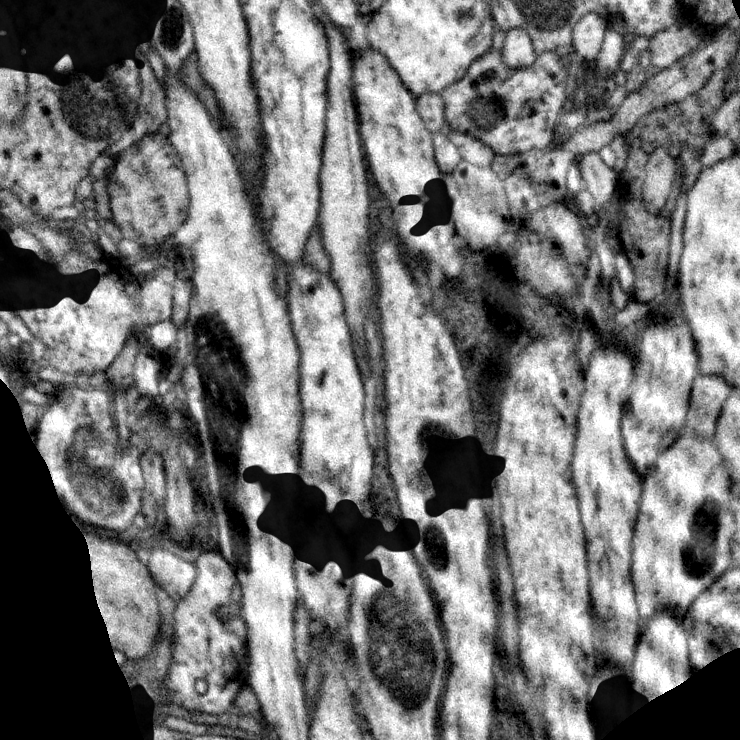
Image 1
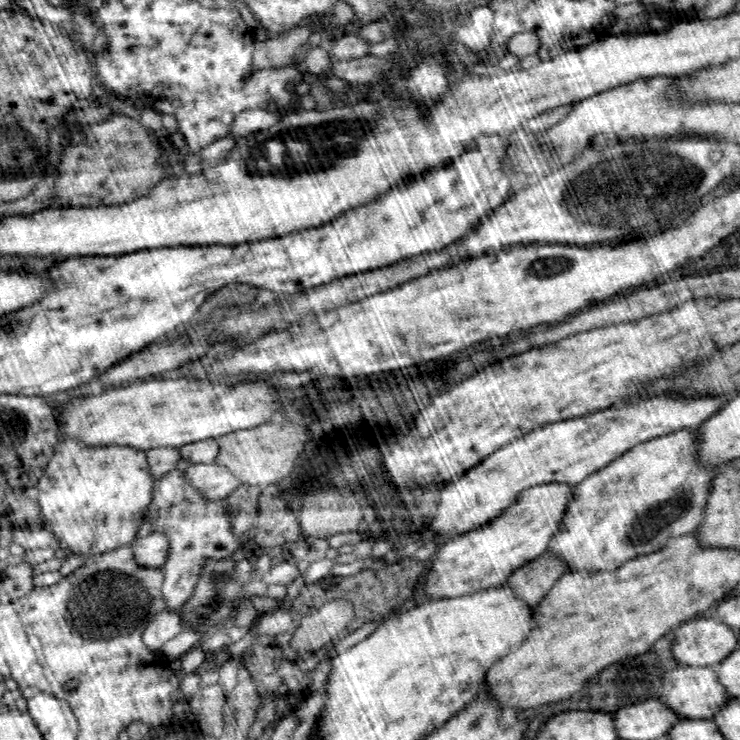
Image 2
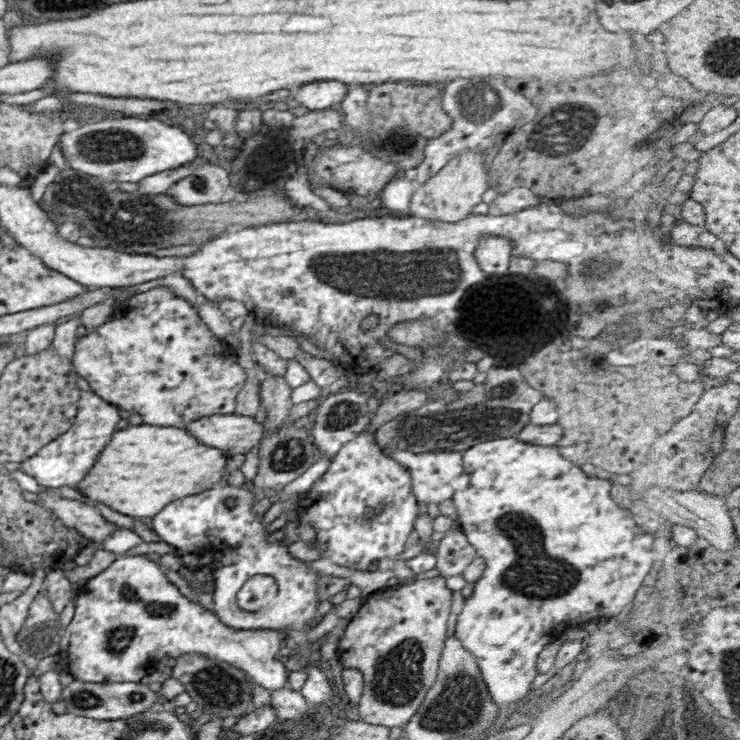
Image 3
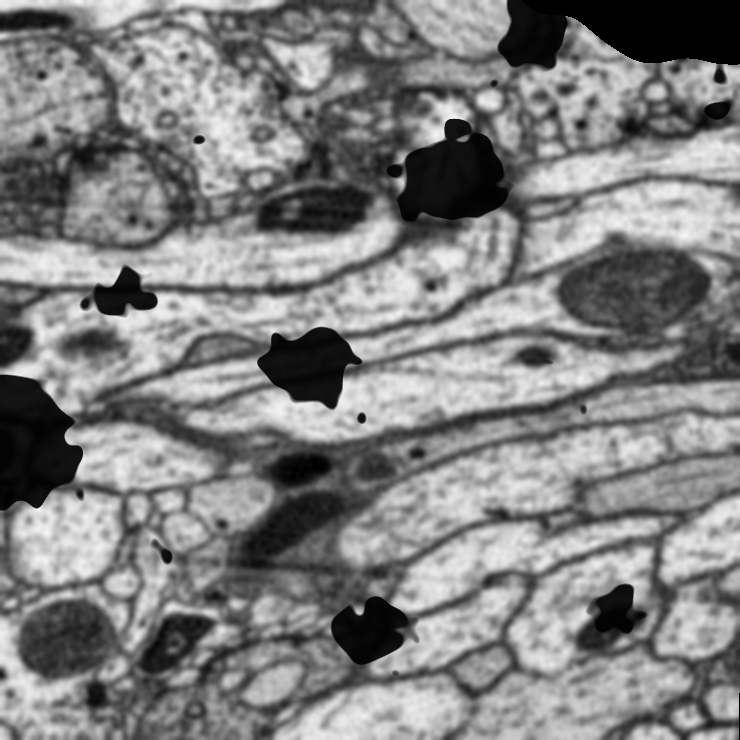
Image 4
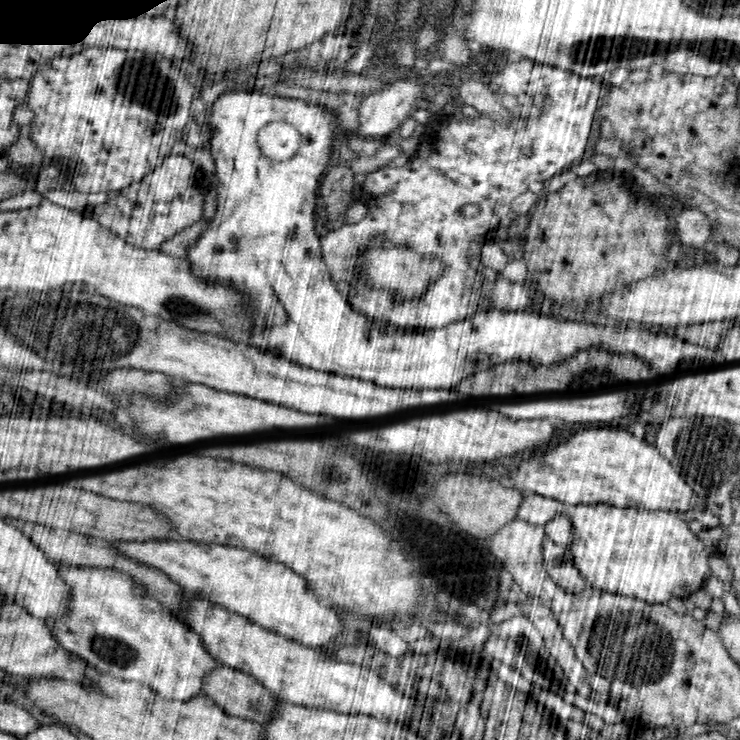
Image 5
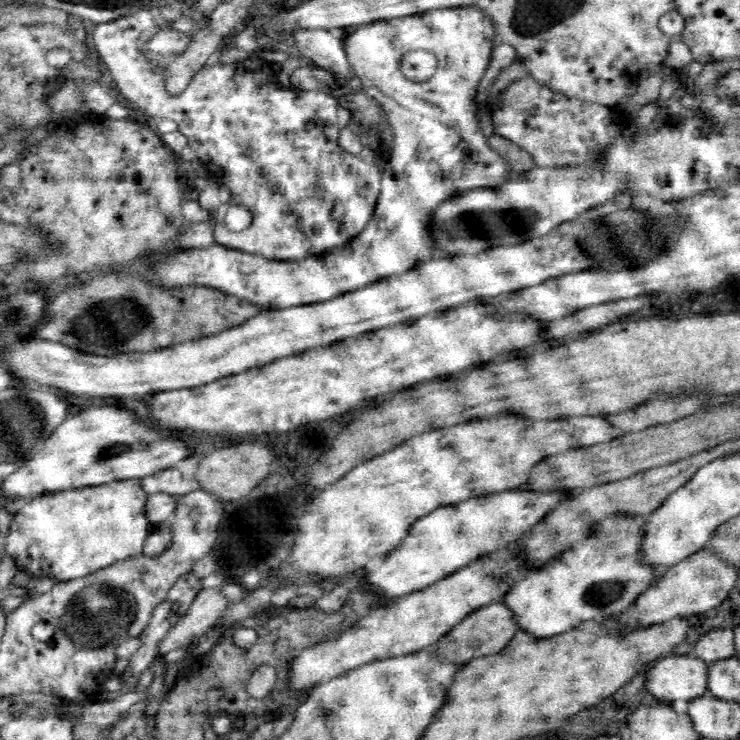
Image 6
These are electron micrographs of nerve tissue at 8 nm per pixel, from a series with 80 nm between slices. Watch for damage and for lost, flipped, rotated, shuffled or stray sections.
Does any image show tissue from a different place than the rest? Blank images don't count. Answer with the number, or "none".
3

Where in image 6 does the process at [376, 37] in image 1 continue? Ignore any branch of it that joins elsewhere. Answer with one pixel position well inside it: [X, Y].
[65, 535]

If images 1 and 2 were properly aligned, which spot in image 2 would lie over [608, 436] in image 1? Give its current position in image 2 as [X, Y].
[533, 468]

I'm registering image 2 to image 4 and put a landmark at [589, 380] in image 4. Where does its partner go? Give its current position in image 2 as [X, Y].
[595, 287]

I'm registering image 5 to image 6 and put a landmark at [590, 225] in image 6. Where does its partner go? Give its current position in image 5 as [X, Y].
[118, 315]

